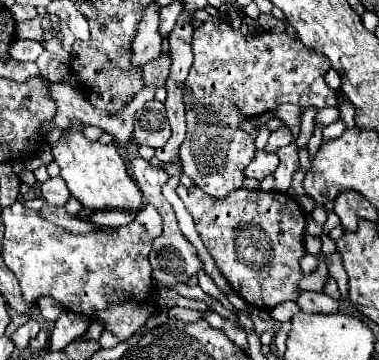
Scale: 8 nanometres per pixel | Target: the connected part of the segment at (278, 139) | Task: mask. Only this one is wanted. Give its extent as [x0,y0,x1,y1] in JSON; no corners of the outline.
[265,126,291,152]

